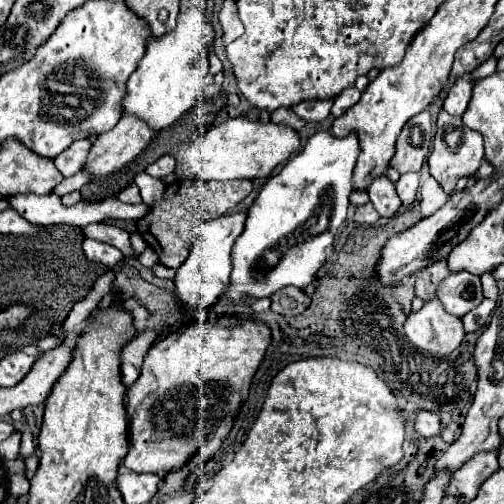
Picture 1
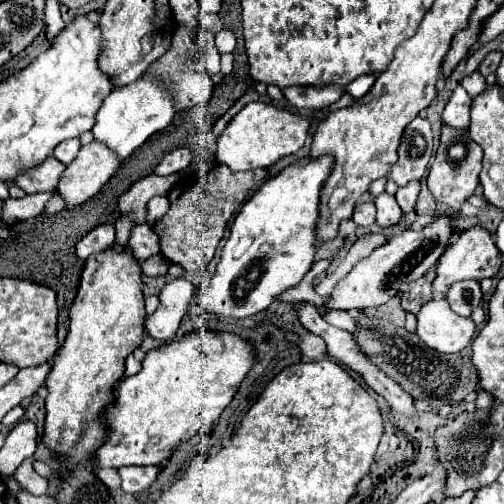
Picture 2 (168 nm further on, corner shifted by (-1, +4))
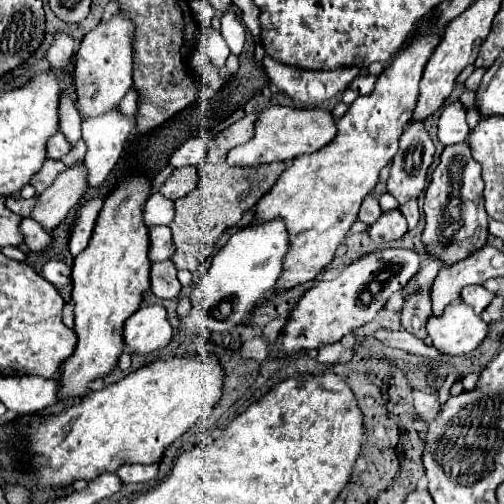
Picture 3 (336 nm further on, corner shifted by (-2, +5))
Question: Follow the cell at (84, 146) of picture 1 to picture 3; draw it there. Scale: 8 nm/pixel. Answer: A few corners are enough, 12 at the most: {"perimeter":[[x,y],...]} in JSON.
{"perimeter":[[64,133],[54,135],[48,143],[48,157],[62,159],[70,151]]}

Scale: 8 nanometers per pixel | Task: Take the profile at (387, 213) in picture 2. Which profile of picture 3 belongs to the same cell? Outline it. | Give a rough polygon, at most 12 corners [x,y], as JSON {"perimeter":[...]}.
{"perimeter":[[400,209],[384,211],[370,227],[374,243],[400,239],[408,231]]}

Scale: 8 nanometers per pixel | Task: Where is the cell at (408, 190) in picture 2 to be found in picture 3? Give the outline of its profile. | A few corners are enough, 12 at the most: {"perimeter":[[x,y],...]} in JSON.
{"perimeter":[[416,199],[400,205],[402,215],[408,219],[408,227],[414,229],[420,211]]}

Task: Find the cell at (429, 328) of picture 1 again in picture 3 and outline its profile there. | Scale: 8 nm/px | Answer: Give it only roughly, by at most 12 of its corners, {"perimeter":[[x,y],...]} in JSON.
{"perimeter":[[462,301],[428,319],[438,351],[466,355],[488,325]]}

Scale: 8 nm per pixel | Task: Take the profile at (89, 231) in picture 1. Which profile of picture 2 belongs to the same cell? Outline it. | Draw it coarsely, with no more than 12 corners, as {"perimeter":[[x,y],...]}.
{"perimeter":[[147,224],[131,230],[129,248],[137,260],[161,254],[157,234]]}

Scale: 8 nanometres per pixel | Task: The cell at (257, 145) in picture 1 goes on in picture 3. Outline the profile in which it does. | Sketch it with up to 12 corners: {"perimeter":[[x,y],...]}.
{"perimeter":[[272,105],[228,165],[286,161],[334,139],[332,113]]}

